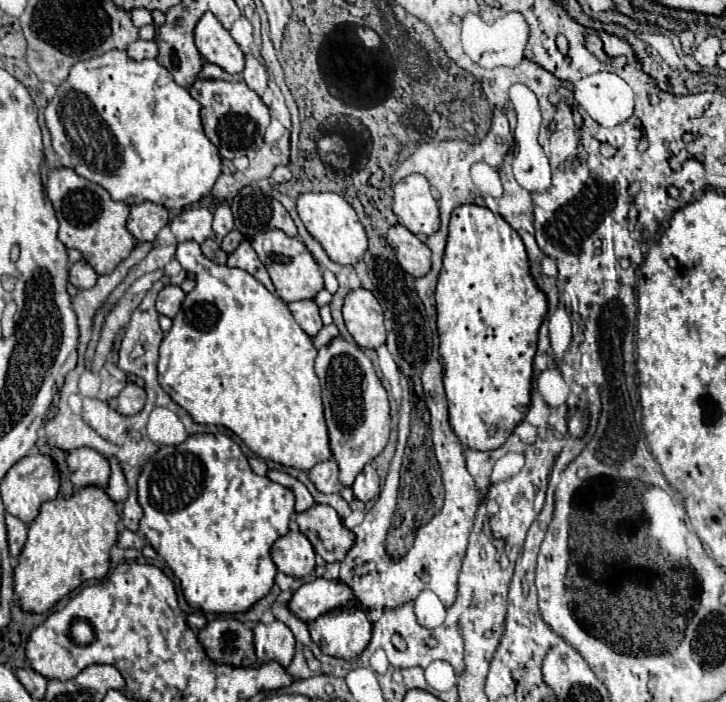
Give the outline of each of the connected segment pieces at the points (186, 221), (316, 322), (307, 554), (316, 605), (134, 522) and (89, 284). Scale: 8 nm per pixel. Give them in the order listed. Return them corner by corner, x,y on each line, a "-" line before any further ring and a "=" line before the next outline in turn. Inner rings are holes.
191,206
173,218
171,232
175,234
177,242
195,240
203,244
207,238
215,238
211,230
211,220
213,220
213,214
207,208
=
297,300
289,304
291,314
295,316
297,324
311,336
315,338
317,332
323,328
321,316
319,316
319,306
313,300
=
289,532
273,544
271,550
277,568
289,576
303,578
315,570
315,550
301,532
=
315,578
307,584
303,584
291,598
289,608
295,612
301,620
311,622
317,616
345,606
355,600
353,590
341,582
341,580
325,580
325,578
=
131,488
129,490
129,498
125,500
125,506
123,506
123,514
121,514
121,520
125,524
125,528
129,528
131,532
137,532
137,526
139,526
139,520
143,518
143,510
137,502
137,490
=
79,260
69,268
69,282
79,290
93,288
97,282
97,272
87,262

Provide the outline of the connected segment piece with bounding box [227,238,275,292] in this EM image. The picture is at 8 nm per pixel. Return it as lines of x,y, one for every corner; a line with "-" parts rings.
247,238
241,240
241,244
237,246
237,250
235,250
233,254
229,254
227,264
229,264
229,266
235,266
235,268
241,268
241,270
247,270
247,272
249,272
253,278
257,278
269,292
275,292
273,282
271,282
265,266
263,266
261,260
257,258
257,254
255,254
255,250
251,248
251,244
249,244

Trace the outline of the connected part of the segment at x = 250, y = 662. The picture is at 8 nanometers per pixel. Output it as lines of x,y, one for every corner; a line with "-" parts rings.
237,618
207,622
207,626
197,632
197,638
207,652
207,658
215,664
229,664
235,668
259,666
253,648
253,632

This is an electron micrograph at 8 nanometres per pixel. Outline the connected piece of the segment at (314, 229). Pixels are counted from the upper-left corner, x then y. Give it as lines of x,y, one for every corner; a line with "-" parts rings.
307,192
307,194
301,194
297,198
297,212
299,212
299,218
303,220
305,228
311,232
313,238
317,238
321,242
321,246
325,248
327,256
333,262
343,264
343,266
353,266
367,252
365,228
361,226
355,210
351,208
351,204
343,196
339,196
335,192
319,192
319,194

